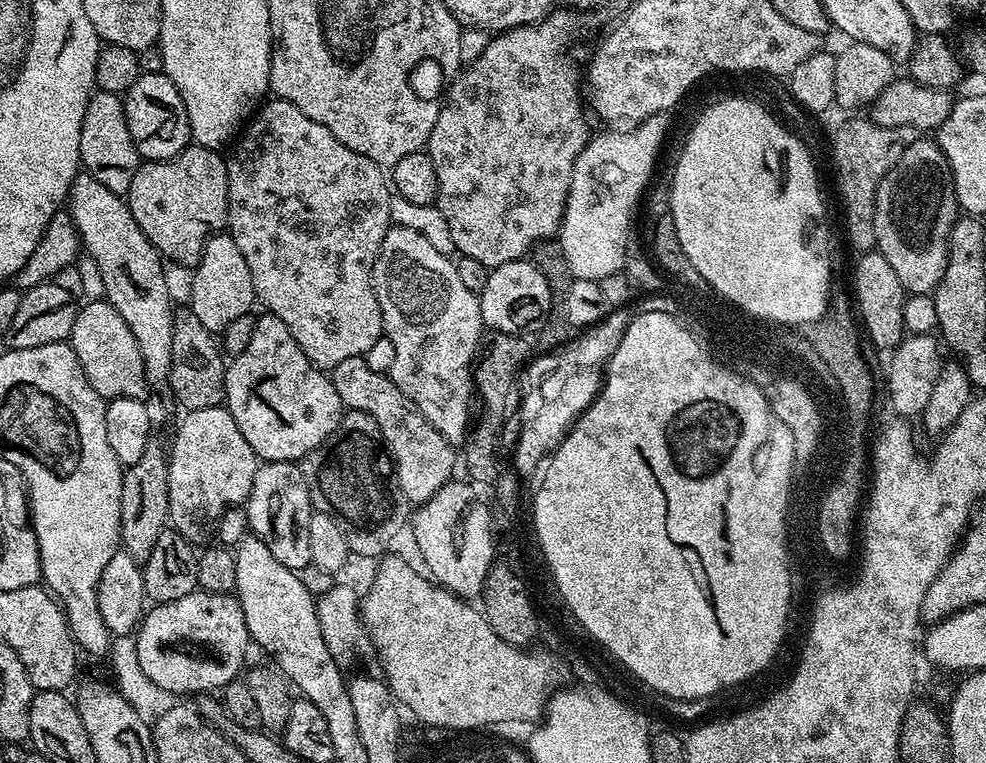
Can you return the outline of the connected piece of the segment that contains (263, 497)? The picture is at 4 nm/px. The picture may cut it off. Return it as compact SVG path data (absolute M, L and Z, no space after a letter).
M290 460L261 463L254 474L254 486L248 495L246 507L251 535L266 542L270 554L274 554L282 566L301 570L311 565L308 527L314 509L299 463Z

